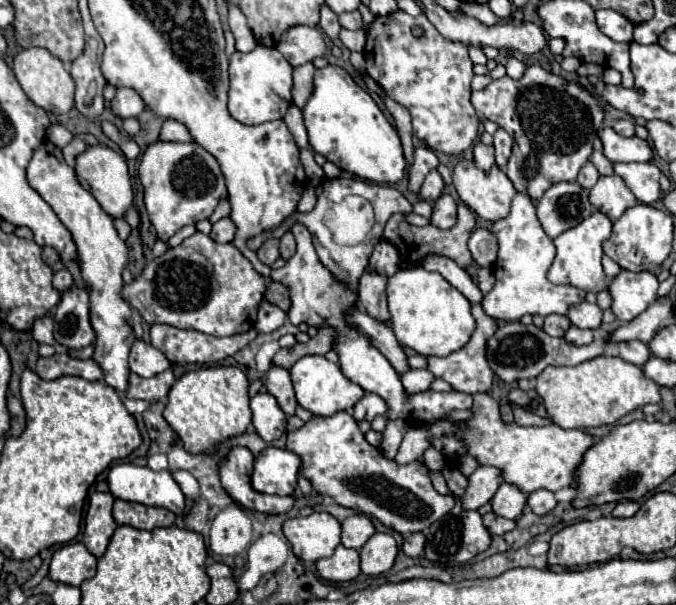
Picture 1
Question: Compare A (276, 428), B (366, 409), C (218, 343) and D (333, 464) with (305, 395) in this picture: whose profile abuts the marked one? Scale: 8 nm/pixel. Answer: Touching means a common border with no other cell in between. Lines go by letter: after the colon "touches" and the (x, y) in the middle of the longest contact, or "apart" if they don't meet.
A: apart
B: touches (356, 402)
C: apart
D: touches (333, 413)

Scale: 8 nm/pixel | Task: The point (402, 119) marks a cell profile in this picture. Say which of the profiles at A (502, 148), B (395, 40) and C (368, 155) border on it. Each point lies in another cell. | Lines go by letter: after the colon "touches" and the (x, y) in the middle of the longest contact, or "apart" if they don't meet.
A: apart
B: touches (407, 110)
C: touches (400, 143)

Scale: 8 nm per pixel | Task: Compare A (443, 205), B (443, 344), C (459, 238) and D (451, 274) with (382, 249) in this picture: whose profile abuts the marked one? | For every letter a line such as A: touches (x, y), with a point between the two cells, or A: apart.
A: apart
B: touches (393, 273)
C: touches (396, 249)
D: apart

